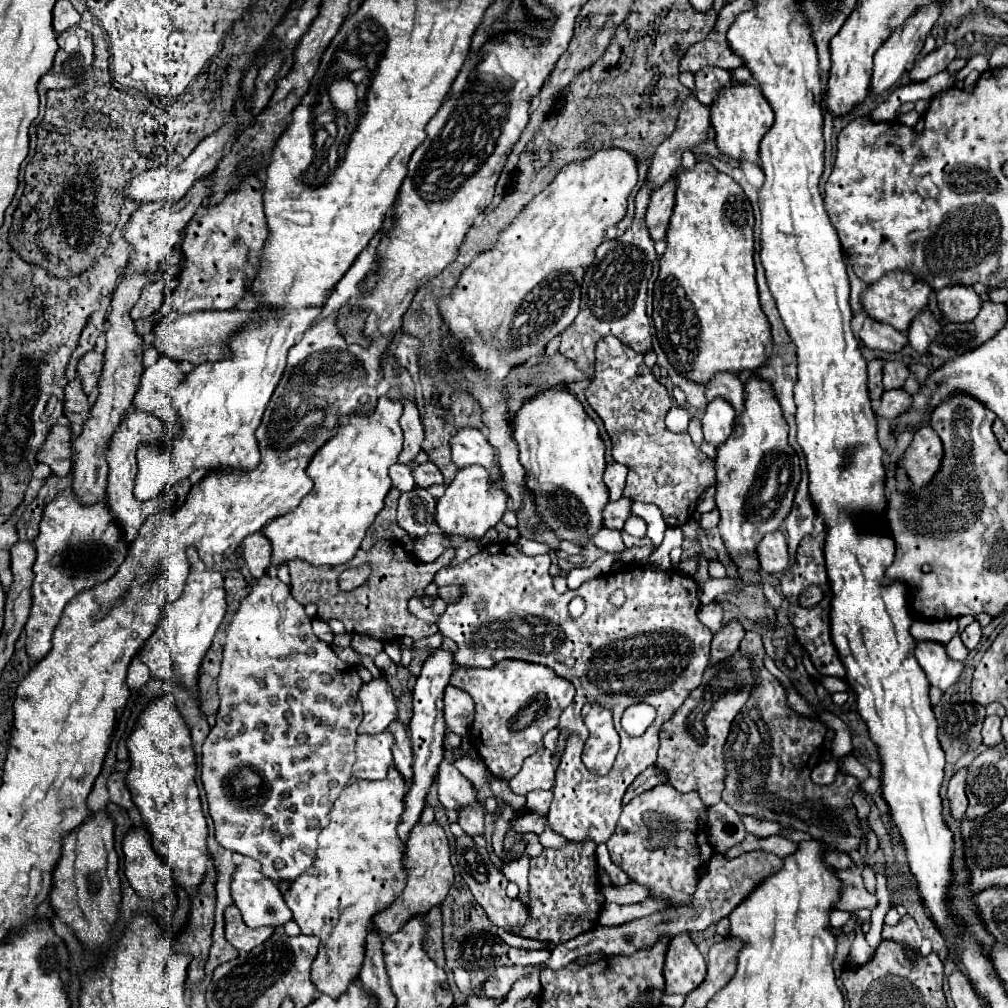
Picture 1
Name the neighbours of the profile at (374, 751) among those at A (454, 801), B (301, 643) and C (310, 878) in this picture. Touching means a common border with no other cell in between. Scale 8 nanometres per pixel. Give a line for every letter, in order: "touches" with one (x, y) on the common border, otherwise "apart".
A: apart
B: touches (355, 756)
C: touches (376, 779)

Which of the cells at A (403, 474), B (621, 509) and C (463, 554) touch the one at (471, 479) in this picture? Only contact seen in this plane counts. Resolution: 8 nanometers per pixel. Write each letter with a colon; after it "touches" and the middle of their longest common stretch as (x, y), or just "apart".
A: apart
B: apart
C: touches (470, 539)

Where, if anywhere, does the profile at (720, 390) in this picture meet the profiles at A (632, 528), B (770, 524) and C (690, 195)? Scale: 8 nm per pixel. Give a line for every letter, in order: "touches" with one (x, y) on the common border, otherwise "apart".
A: apart
B: touches (730, 403)
C: touches (720, 372)

